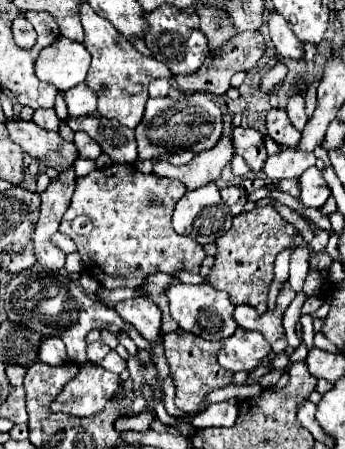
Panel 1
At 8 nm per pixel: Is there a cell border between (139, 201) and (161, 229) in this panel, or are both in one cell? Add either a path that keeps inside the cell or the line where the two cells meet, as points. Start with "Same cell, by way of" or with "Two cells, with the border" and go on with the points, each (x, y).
Same cell, by way of (150, 216)

